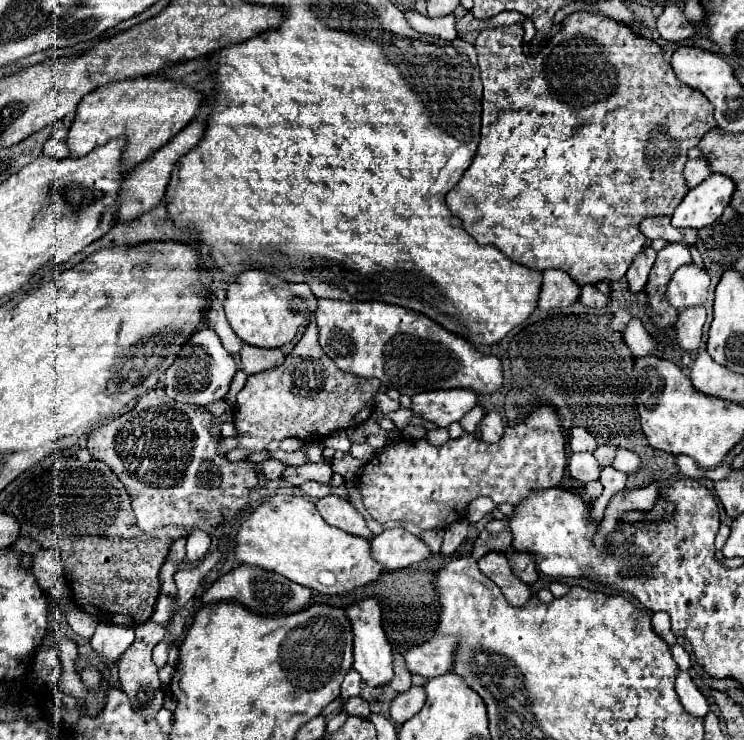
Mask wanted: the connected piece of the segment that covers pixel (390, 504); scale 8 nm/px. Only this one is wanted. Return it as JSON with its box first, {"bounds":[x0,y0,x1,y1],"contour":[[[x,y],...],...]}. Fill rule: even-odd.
{"bounds":[360,404,566,530],"contour":[[[540,404],[522,422],[507,426],[504,438],[496,444],[486,444],[470,434],[464,434],[460,440],[448,440],[442,446],[432,446],[424,438],[416,442],[390,442],[366,464],[364,482],[360,484],[360,490],[364,506],[376,522],[386,524],[390,520],[406,520],[418,524],[424,530],[432,530],[446,528],[452,522],[464,518],[466,506],[478,496],[488,496],[496,504],[508,502],[516,506],[534,490],[548,490],[558,486],[566,467],[566,434],[560,424],[558,412],[552,410],[552,406],[548,404]]]}

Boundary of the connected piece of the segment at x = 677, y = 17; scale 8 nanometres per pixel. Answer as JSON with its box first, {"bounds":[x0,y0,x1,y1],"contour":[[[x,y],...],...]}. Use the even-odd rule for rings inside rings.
{"bounds":[656,4,698,42],"contour":[[[676,4],[664,8],[664,12],[656,20],[656,30],[668,42],[682,42],[686,38],[692,38],[698,32],[696,24],[690,22],[684,16],[682,8]]]}

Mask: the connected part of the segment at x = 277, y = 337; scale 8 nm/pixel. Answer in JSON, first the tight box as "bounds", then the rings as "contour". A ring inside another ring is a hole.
{"bounds":[224,270,318,348],"contour":[[[262,270],[242,272],[236,282],[228,286],[228,296],[224,302],[226,318],[236,336],[258,348],[280,348],[294,340],[298,328],[314,314],[316,306],[318,298],[310,292],[308,284],[286,282]]]}

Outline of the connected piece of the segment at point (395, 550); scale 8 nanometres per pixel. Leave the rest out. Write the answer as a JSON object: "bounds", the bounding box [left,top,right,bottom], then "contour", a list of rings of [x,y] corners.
{"bounds":[370,528,430,570],"contour":[[[388,528],[370,540],[372,556],[384,564],[386,570],[398,570],[430,556],[430,548],[414,534],[402,528]]]}

